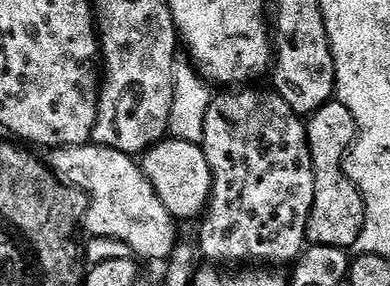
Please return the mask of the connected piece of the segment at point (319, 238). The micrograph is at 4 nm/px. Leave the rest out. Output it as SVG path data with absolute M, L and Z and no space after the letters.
M334 98L307 117L306 123L314 170L314 206L308 219L307 243L351 250L364 229L364 196L344 172L345 159L356 142L356 119Z

